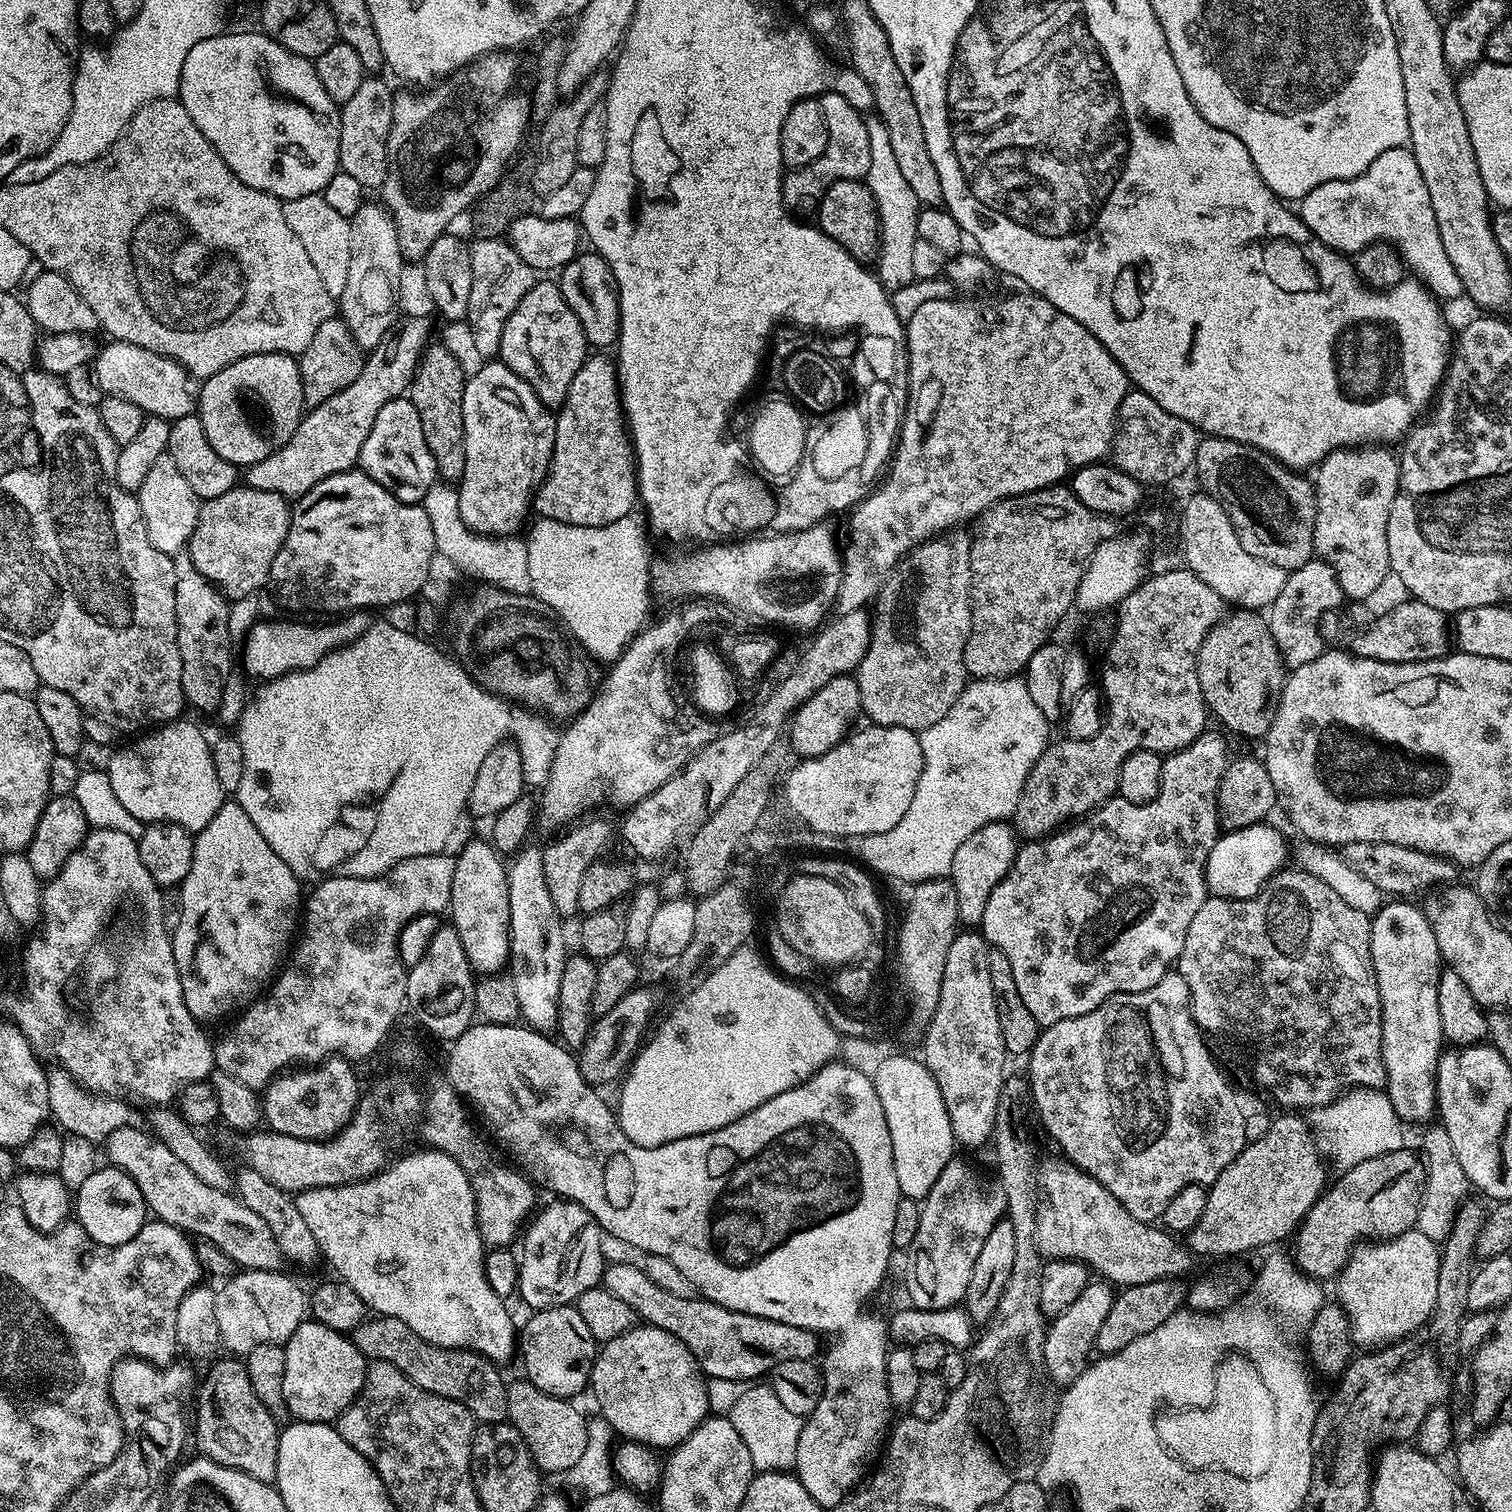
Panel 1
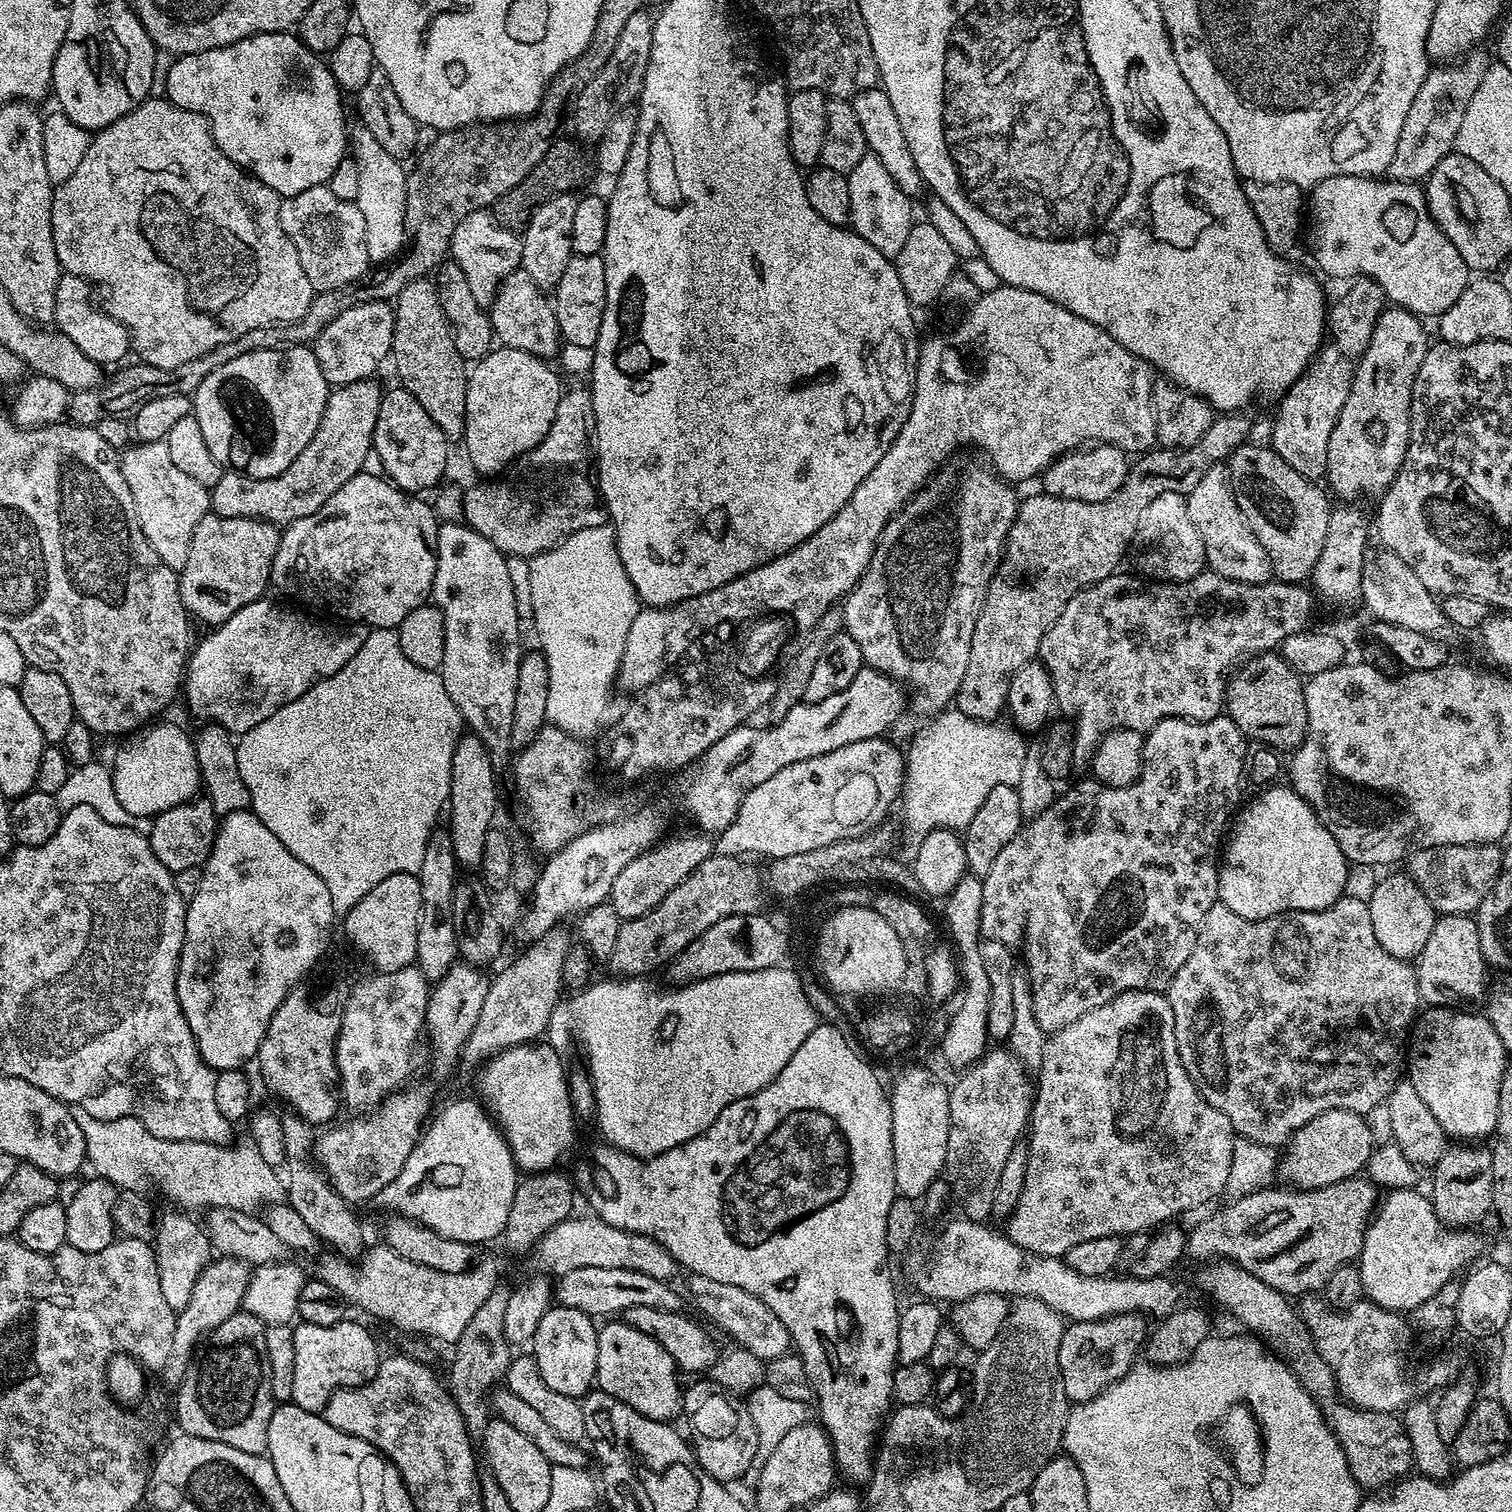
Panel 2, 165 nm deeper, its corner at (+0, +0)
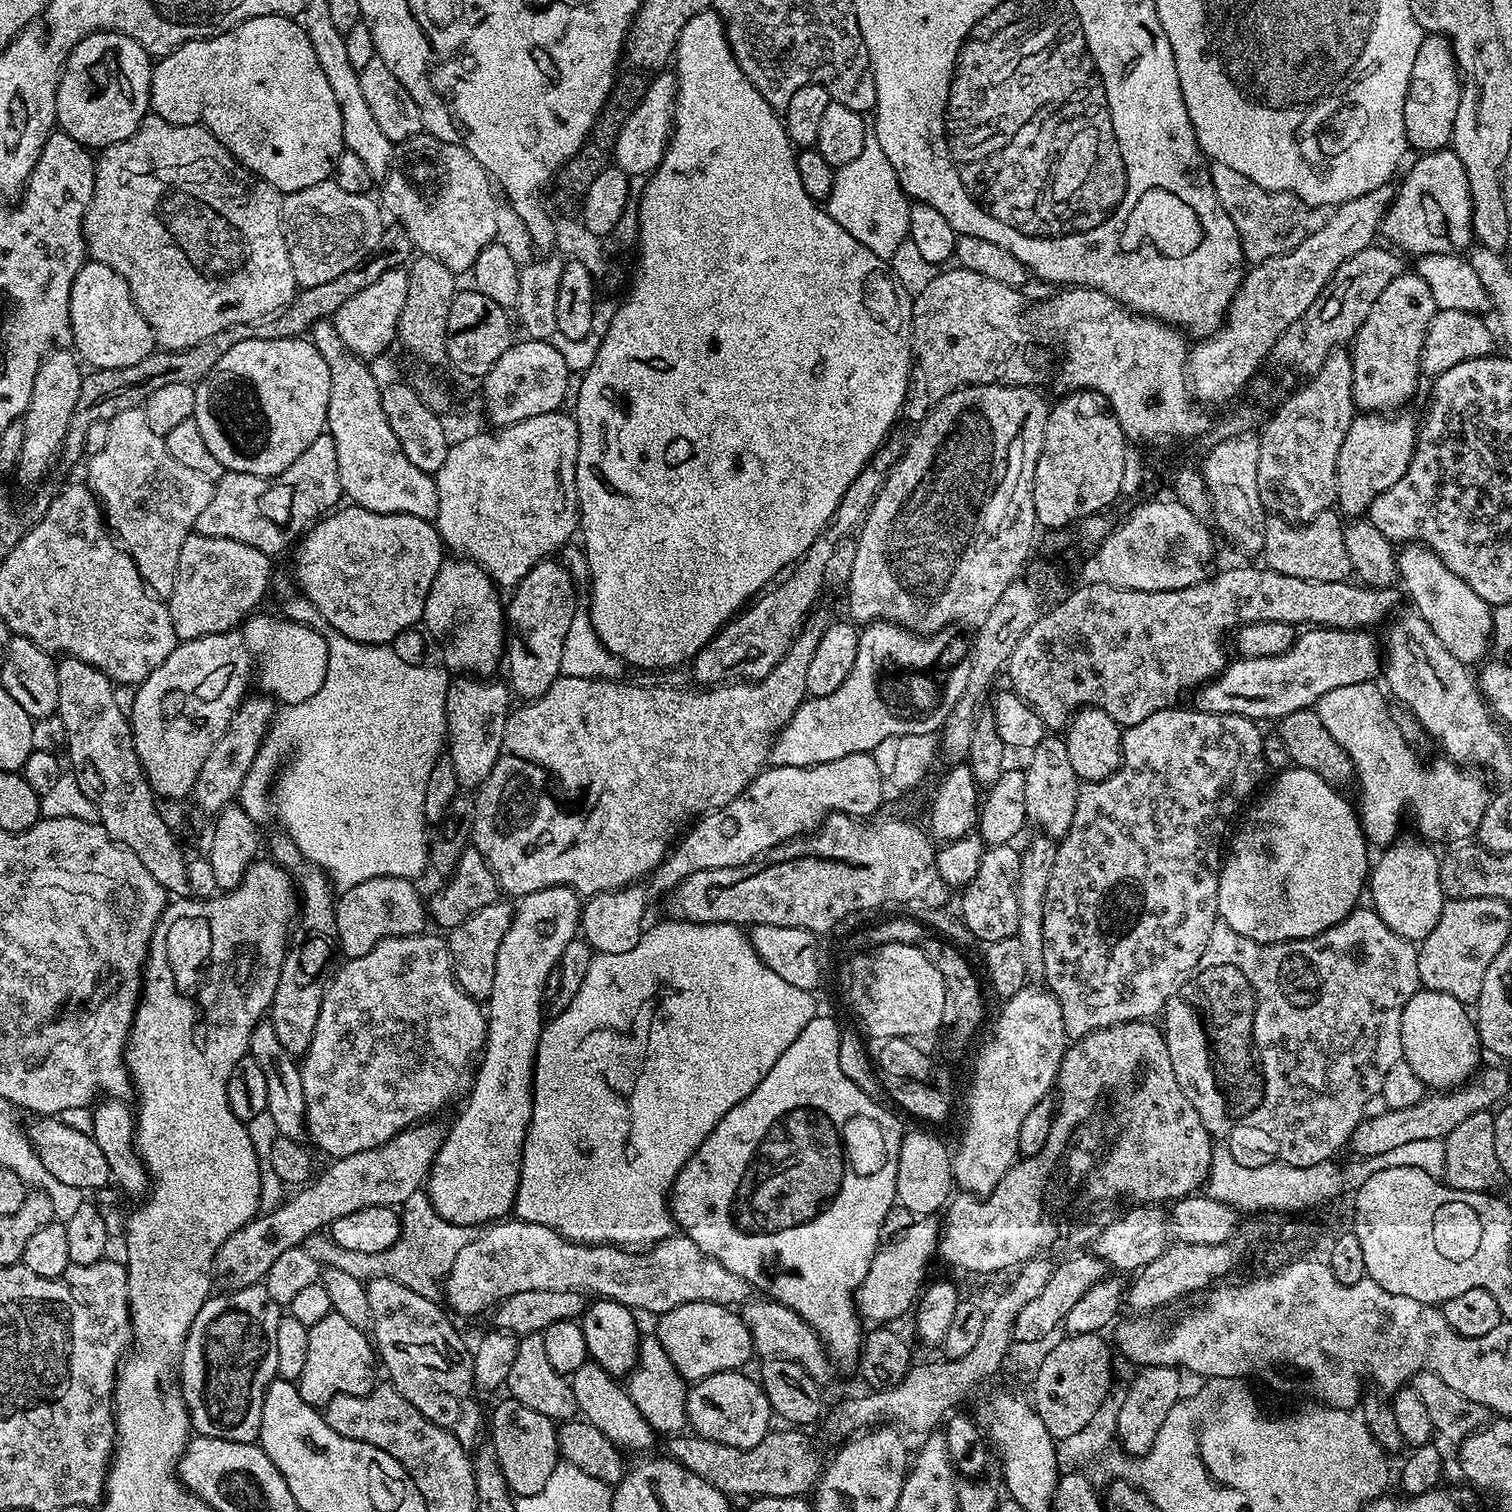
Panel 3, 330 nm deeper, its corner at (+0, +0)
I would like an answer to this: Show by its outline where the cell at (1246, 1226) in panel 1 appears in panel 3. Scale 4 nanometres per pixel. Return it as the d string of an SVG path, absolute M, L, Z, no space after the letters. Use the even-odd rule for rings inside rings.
M1481 1067L1475 1076L1465 1084L1451 1090L1436 1090L1425 1094L1422 1102L1414 1102L1414 1106L1390 1108L1388 1111L1361 1120L1354 1130L1350 1141L1357 1157L1377 1156L1386 1154L1386 1150L1395 1150L1397 1146L1409 1142L1419 1142L1434 1138L1443 1140L1455 1130L1470 1114L1478 1114L1495 1109L1505 1099L1508 1092L1508 1072L1504 1068Z

